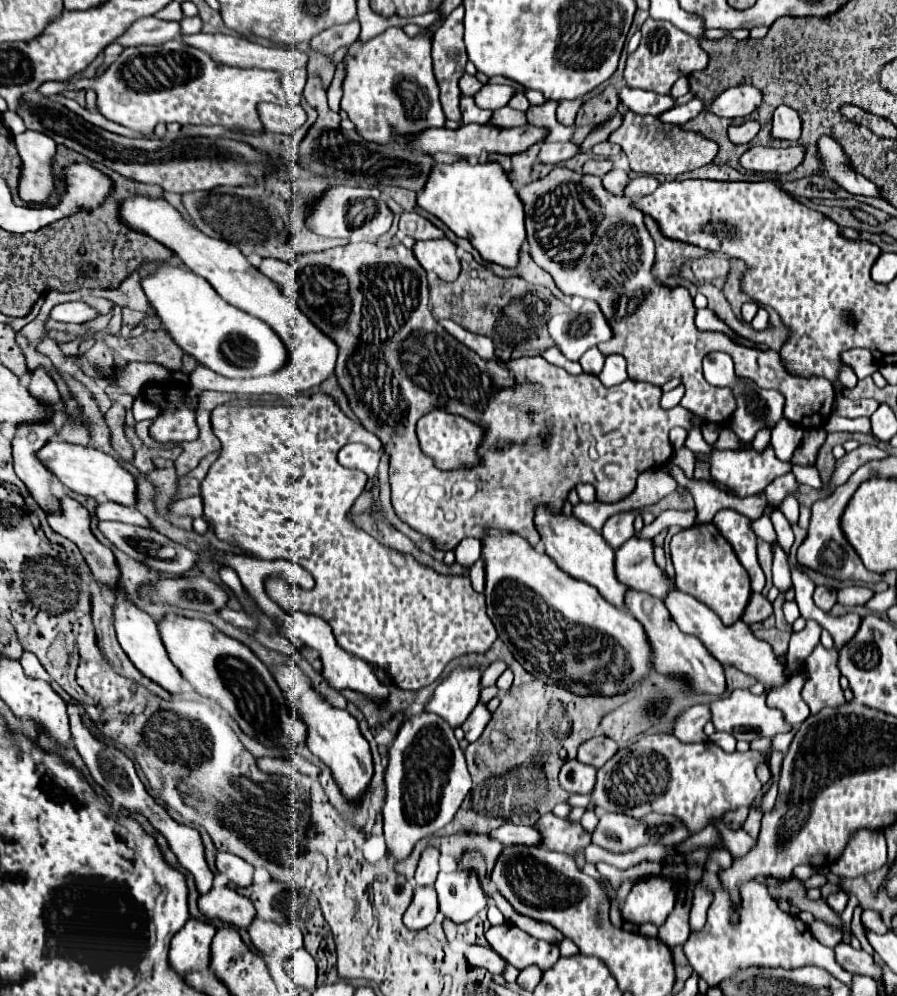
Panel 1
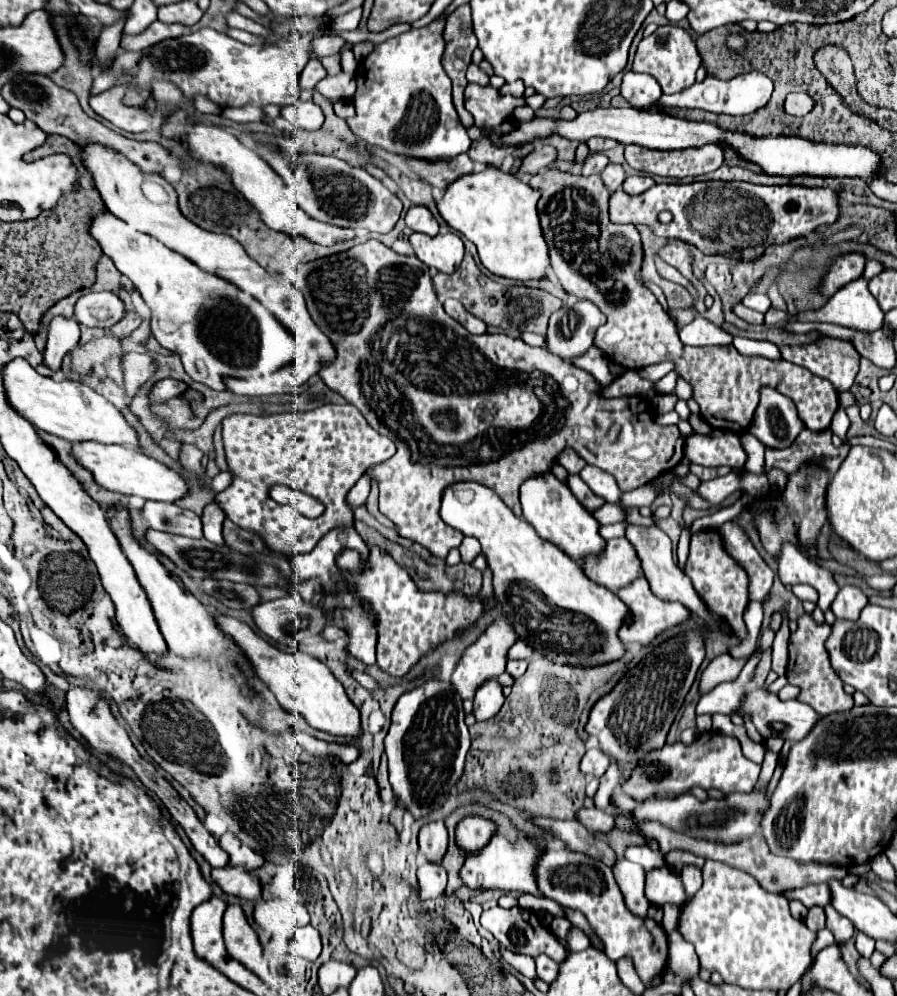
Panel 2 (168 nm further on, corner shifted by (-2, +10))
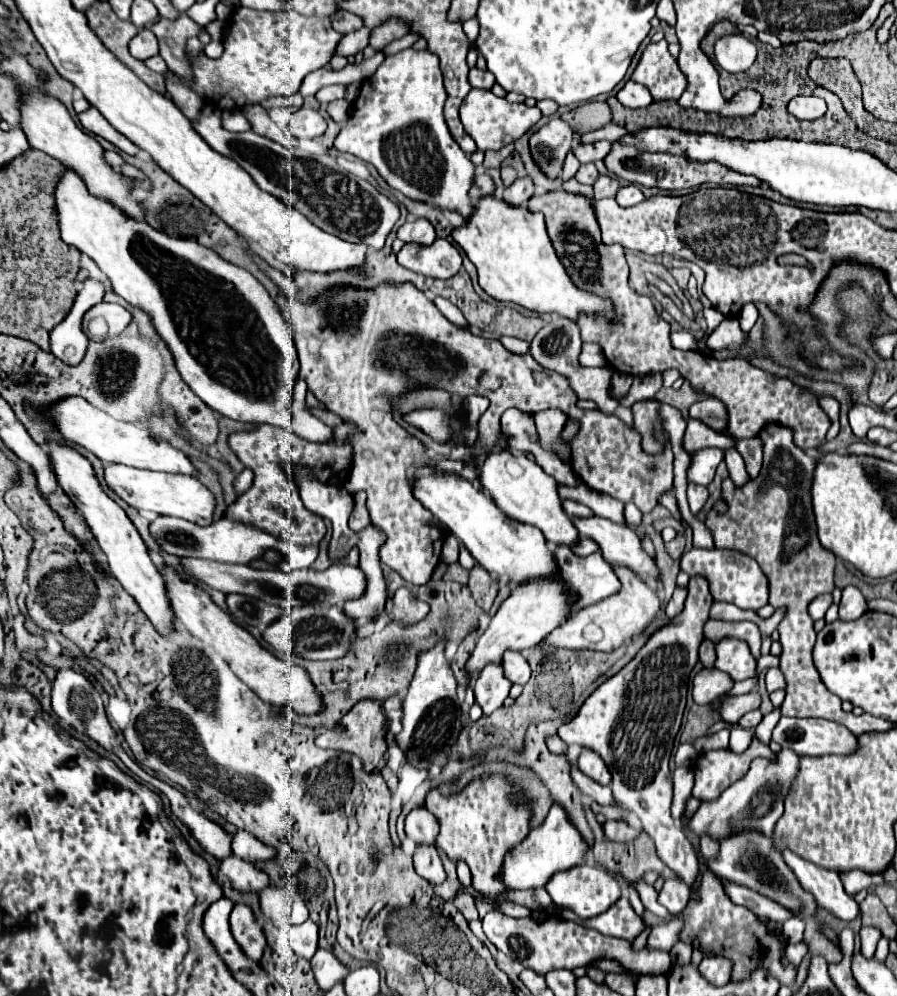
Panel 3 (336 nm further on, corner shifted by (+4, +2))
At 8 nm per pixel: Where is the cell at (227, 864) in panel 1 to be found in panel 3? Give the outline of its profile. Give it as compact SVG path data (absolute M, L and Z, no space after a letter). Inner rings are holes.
M238 831L234 835L234 843L232 843L232 853L234 855L242 855L242 859L250 859L252 863L258 861L266 861L276 857L276 849L270 845L264 845L260 839L256 839L252 833L248 831Z

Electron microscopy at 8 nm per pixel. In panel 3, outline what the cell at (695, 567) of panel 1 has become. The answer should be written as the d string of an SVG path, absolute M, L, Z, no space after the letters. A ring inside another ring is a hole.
M690 579L684 611L678 617L674 617L670 625L660 627L624 669L620 669L614 677L604 681L584 701L584 705L580 707L580 711L576 713L572 721L558 727L558 737L564 743L590 747L592 751L598 751L602 759L606 759L606 765L610 767L610 773L612 773L614 799L638 817L642 829L654 839L660 859L670 869L674 869L686 885L692 885L698 875L698 857L682 825L678 825L670 815L672 777L670 777L668 761L672 755L676 733L680 731L680 725L682 725L682 713L686 707L686 691L688 691L688 675L698 663L698 647L702 643L702 629L704 629L704 623L708 621L712 603L714 601L710 599L710 589L708 589L706 579Z

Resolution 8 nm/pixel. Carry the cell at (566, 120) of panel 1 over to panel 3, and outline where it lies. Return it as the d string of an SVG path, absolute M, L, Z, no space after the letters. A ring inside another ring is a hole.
M552 119L530 137L532 159L548 179L560 179L570 147L572 129L562 119Z

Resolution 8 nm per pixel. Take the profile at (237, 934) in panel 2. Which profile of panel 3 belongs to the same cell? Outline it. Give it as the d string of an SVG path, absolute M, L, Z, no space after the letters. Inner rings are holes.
M244 903L234 905L232 913L230 913L230 927L232 927L232 935L238 941L238 945L242 947L242 951L246 951L246 955L254 961L260 961L262 951L266 947L266 937L262 931L262 925L258 923L258 919L254 917L252 909Z

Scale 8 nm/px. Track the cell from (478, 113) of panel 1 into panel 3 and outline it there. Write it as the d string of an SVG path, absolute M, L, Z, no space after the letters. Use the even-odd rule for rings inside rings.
M472 89L460 105L460 119L466 133L476 141L480 151L498 151L508 143L520 139L532 125L542 117L538 107L528 107L526 103L508 103L504 97L496 97L486 89Z

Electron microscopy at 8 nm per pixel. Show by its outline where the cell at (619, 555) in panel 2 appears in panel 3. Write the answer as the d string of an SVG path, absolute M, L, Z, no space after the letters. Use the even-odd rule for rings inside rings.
M558 545L554 549L554 561L558 565L556 577L542 577L542 579L528 579L520 583L512 595L500 605L498 613L492 617L488 629L482 633L466 669L470 675L480 671L486 663L500 663L506 649L526 651L538 645L546 635L550 635L556 627L570 619L576 611L594 605L618 591L620 581L614 575L610 563L602 559L602 553L596 551L588 557L578 557L570 551L568 545ZM576 595L576 601L572 601Z

